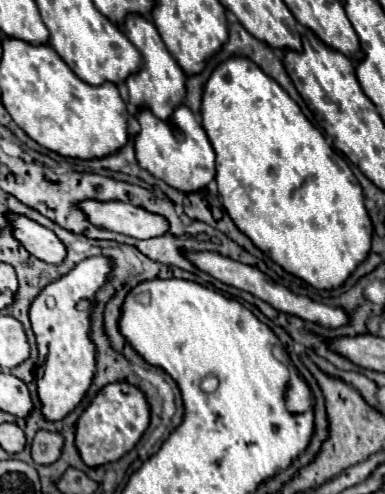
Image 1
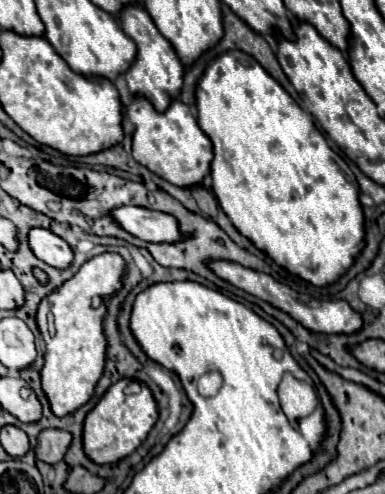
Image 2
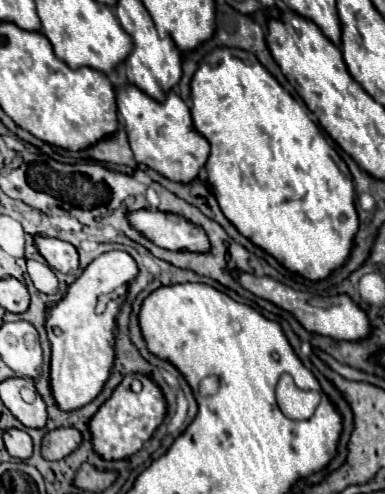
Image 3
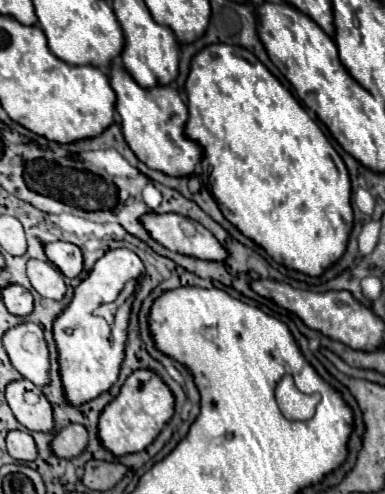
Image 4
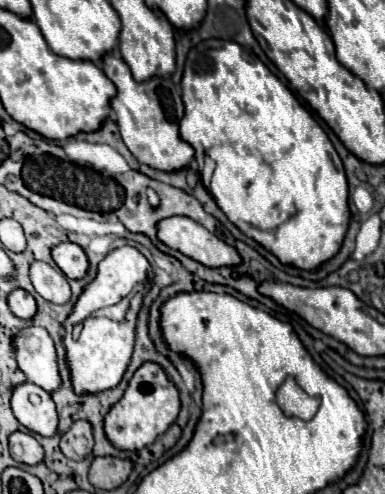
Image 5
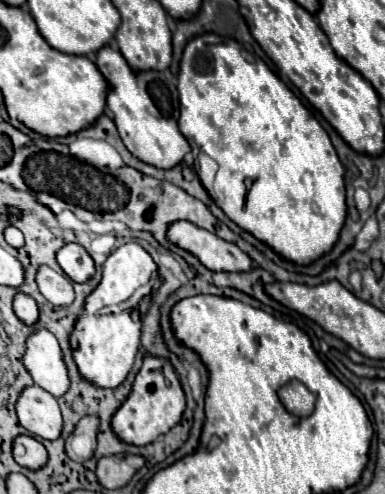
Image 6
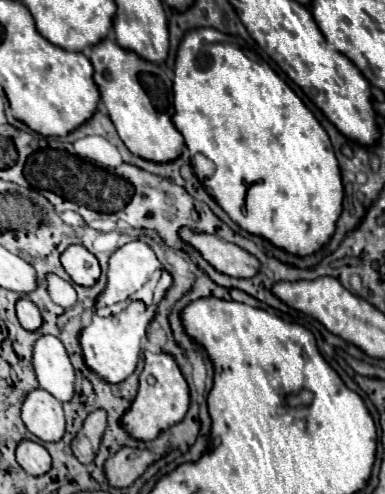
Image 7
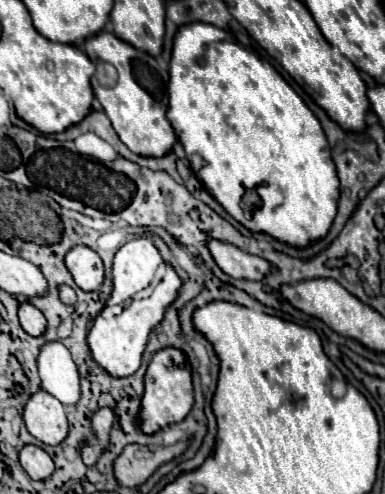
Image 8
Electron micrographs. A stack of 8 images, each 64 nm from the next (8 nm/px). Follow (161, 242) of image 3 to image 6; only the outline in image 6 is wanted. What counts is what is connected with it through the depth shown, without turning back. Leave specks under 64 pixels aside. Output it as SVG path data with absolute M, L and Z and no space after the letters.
M176 220L176 224L170 224L166 236L168 242L194 254L212 272L250 270L250 258L236 244L220 240L216 234L188 220Z

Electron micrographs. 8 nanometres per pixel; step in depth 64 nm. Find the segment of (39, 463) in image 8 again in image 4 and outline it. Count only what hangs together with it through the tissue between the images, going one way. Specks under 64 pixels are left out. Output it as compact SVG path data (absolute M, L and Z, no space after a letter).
M22 430L8 432L6 446L8 446L8 454L14 460L20 460L20 462L32 462L38 456L34 438L28 432L22 432Z

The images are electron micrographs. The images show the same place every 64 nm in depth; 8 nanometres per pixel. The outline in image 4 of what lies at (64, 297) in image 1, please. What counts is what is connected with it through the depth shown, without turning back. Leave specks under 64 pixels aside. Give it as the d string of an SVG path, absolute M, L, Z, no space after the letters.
M128 248L108 250L86 274L86 278L76 286L72 302L56 316L52 324L56 348L58 348L58 366L62 376L64 398L68 404L84 404L102 392L106 392L116 380L120 372L120 364L124 360L124 346L126 346L126 324L120 322L120 328L108 324L104 318L94 316L94 310L104 304L112 302L118 290L124 288L126 282L138 280L144 274L142 260Z

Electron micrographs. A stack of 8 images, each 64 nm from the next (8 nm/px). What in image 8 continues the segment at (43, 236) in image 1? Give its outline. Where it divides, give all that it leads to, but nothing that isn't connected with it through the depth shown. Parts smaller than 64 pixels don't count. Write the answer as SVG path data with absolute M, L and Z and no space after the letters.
M74 246L66 256L64 264L72 274L74 282L82 290L98 290L104 280L104 266L100 256L88 246Z

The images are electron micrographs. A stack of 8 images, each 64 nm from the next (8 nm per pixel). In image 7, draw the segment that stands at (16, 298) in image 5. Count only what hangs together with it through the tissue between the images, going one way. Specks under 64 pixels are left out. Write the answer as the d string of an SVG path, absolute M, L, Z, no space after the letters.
M20 298L16 302L16 316L20 320L20 324L26 328L26 330L38 330L40 324L42 324L42 316L40 316L40 310L36 308L36 304L32 304L28 298Z

